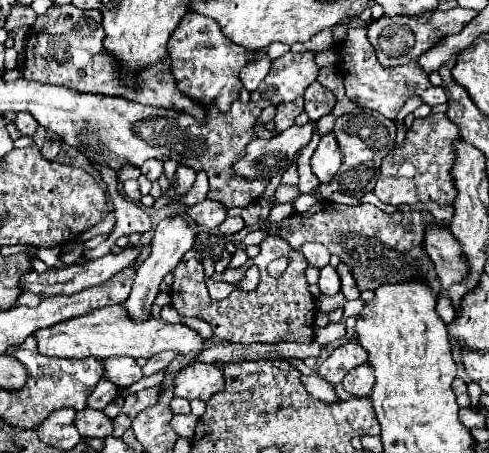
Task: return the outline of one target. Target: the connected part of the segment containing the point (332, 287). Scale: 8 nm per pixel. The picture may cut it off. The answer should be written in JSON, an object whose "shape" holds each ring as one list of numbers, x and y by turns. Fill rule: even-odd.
{"shape":[[325,266,319,274,319,280,317,280,317,286,321,290,321,294,325,296,335,296,341,288,341,282,339,282,339,274,333,266]]}

